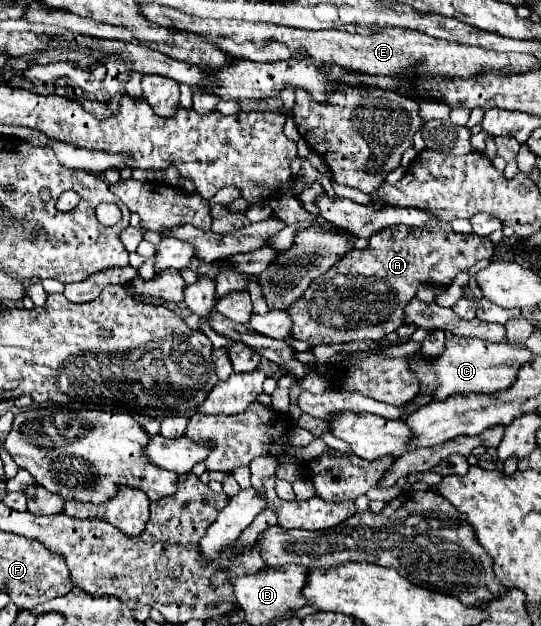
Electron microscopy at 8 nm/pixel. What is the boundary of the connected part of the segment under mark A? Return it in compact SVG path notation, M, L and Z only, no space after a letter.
M434 220L426 226L412 228L412 226L388 226L378 230L370 236L368 248L358 250L352 248L344 260L336 262L324 276L316 278L304 296L296 300L286 312L292 316L292 338L310 342L312 346L318 344L344 344L354 340L382 340L388 332L398 330L404 324L404 306L412 300L416 294L416 288L420 282L428 284L450 284L454 276L474 266L478 260L490 258L494 254L494 244L488 236L476 236L476 234L458 234L452 230L448 222Z

